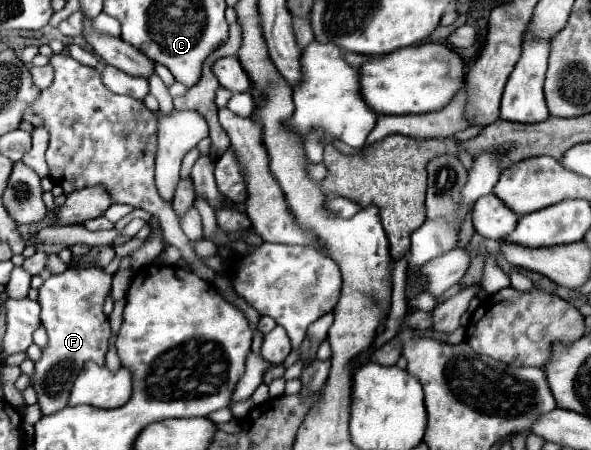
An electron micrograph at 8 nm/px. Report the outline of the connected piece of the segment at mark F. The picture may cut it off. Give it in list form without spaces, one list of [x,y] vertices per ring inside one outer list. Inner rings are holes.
[[[68,268],[64,274],[50,276],[40,286],[38,302],[42,306],[42,324],[48,332],[48,344],[42,350],[42,358],[36,362],[32,388],[36,390],[42,416],[66,408],[72,382],[78,376],[84,362],[104,360],[112,330],[108,318],[102,312],[102,306],[106,294],[110,292],[110,286],[112,276],[104,274],[104,270],[100,268]]]

